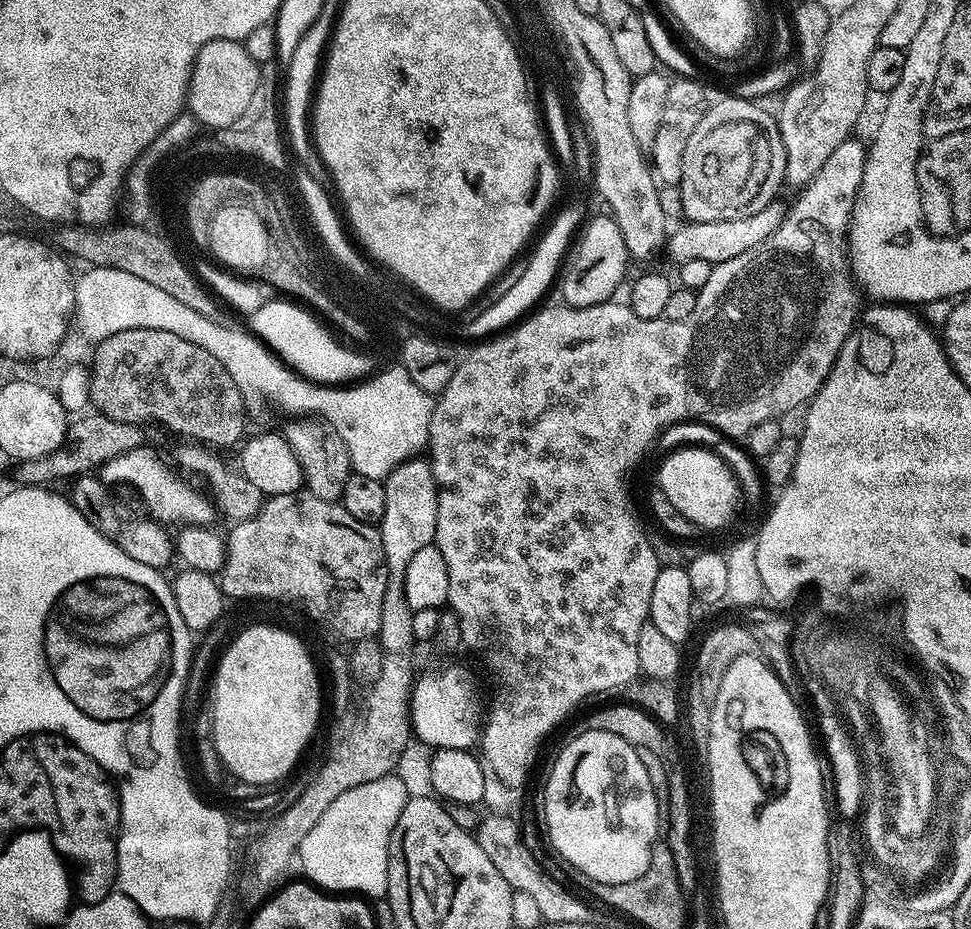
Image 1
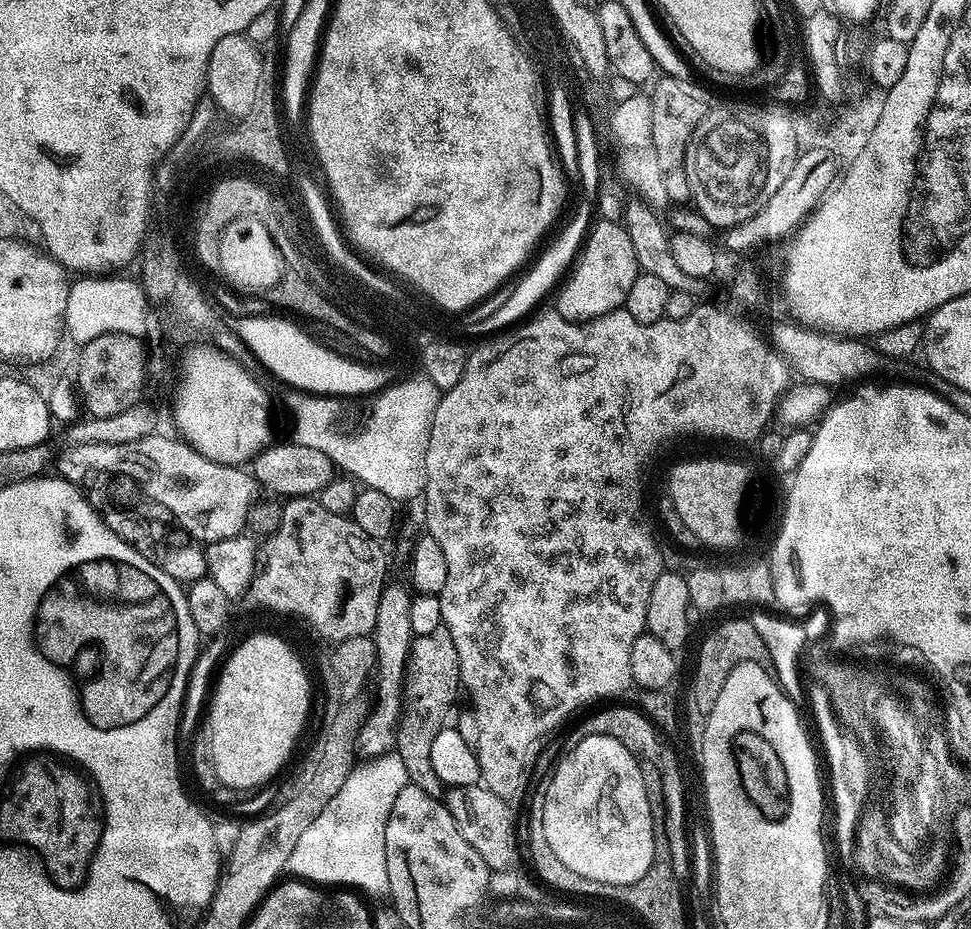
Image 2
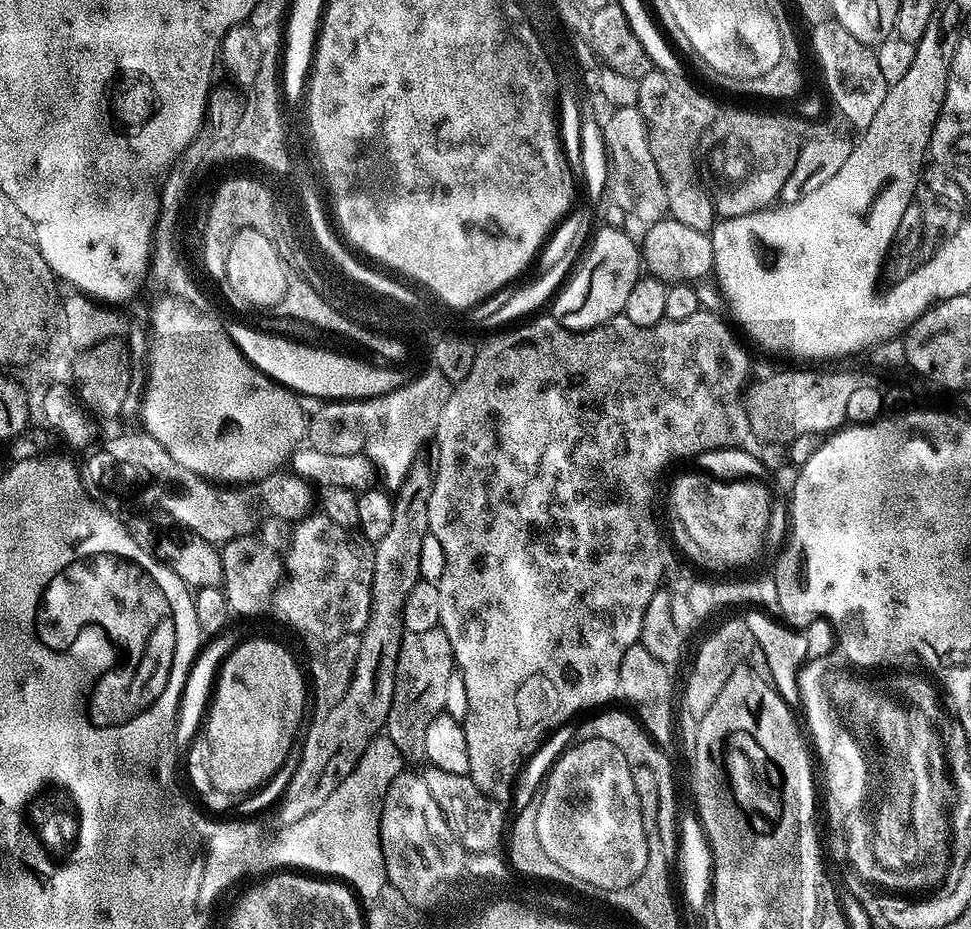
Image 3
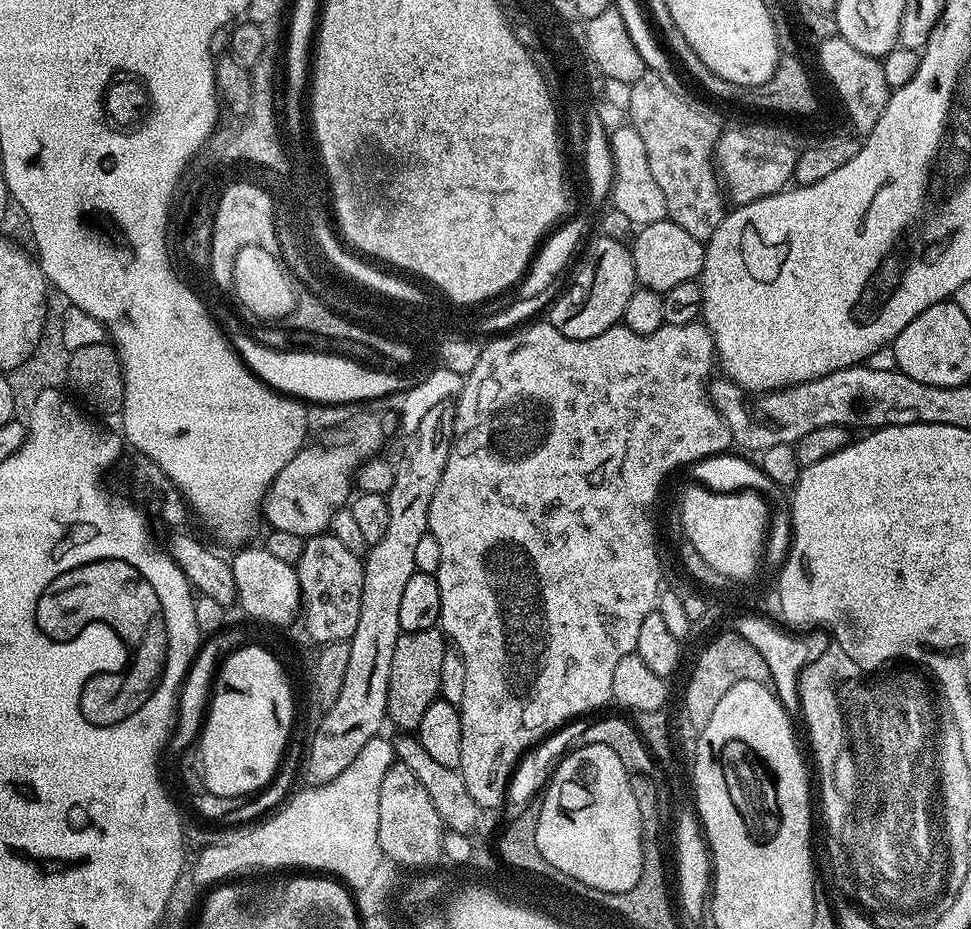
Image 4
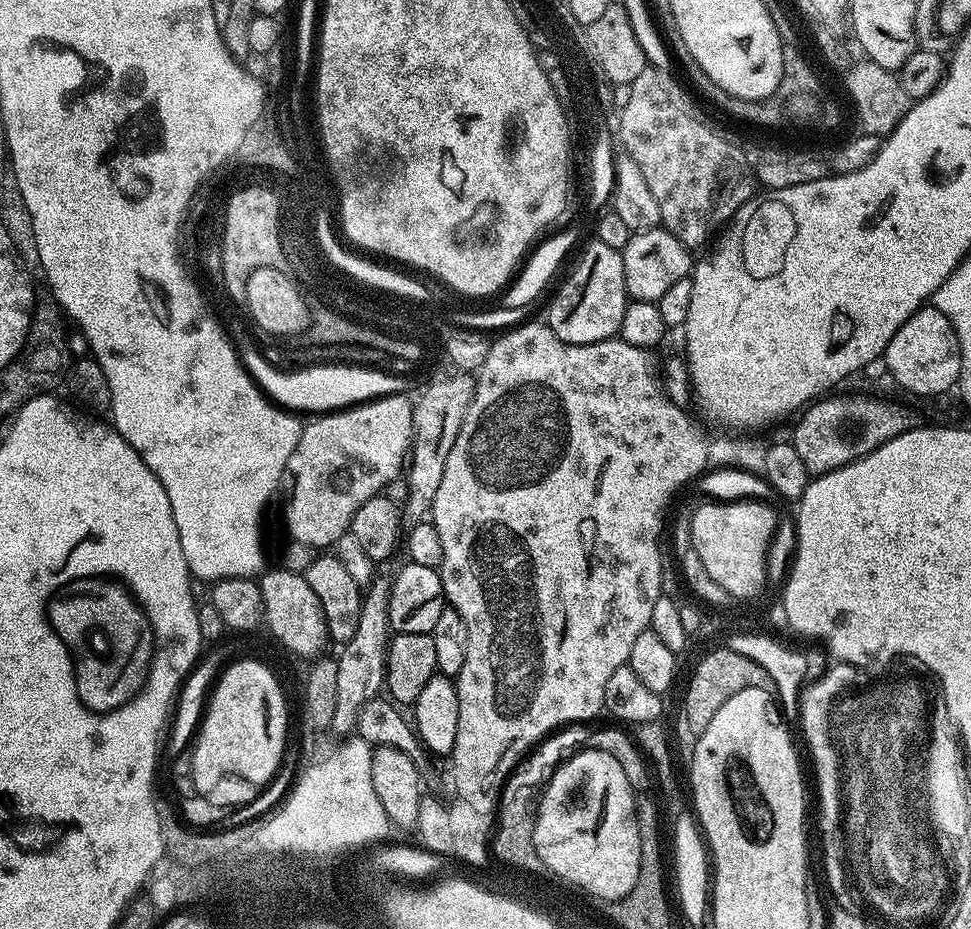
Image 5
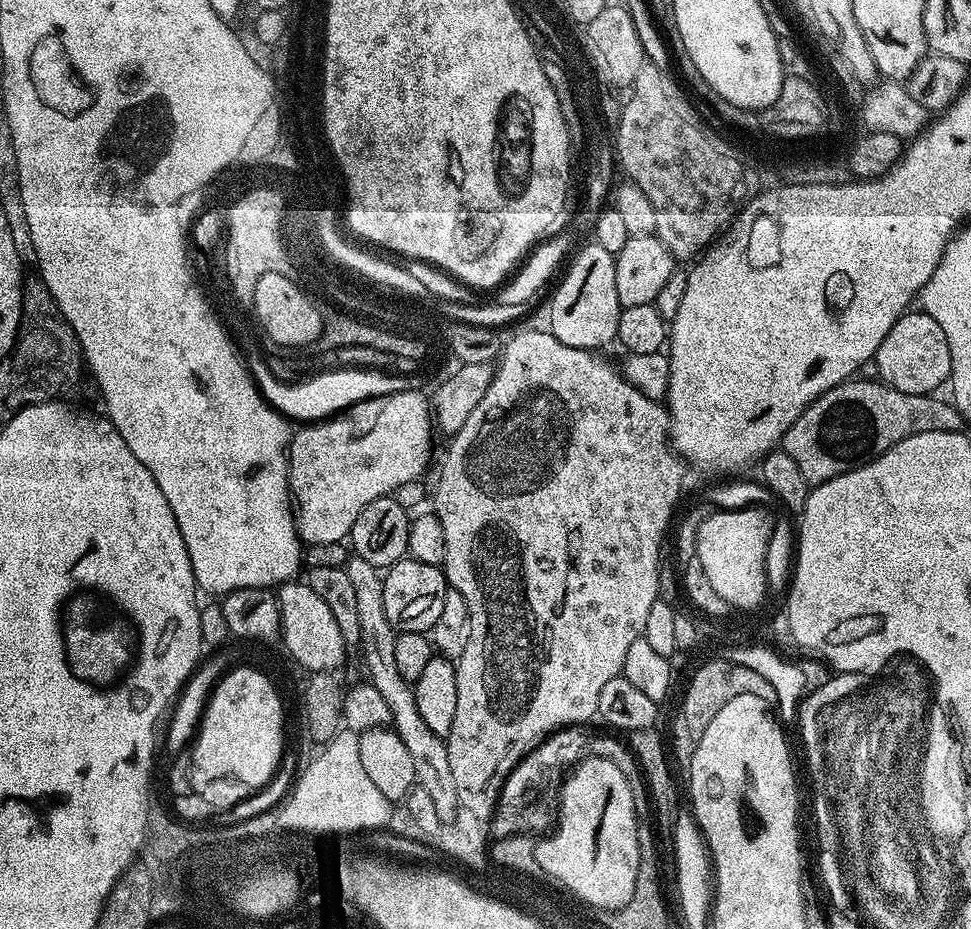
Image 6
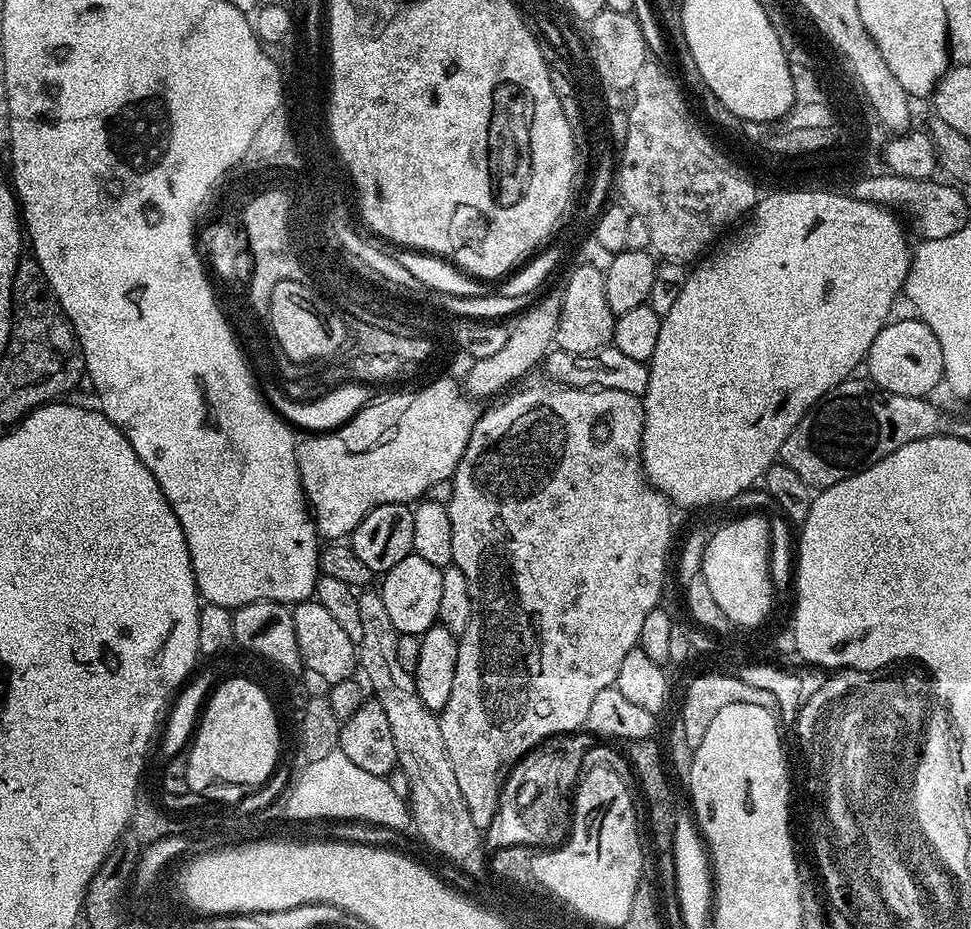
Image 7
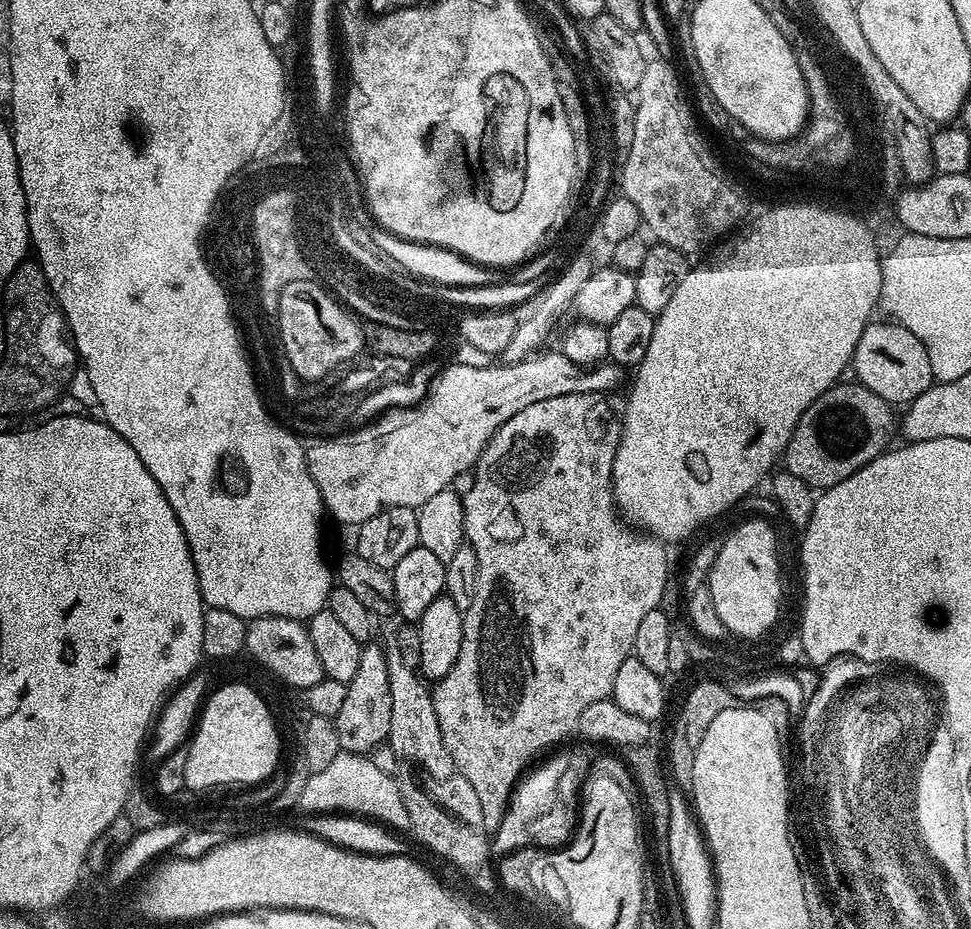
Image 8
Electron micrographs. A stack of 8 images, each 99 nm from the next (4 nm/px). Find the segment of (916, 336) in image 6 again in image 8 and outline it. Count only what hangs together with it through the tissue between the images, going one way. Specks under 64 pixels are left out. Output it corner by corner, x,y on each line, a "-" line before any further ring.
870,322
866,326
866,330
862,330
862,338
858,338
858,346
852,355
852,362
850,365
851,371
856,371
855,379
862,386
866,386
866,390
874,390
874,394
878,394
878,398
882,398
887,404
893,406
907,406
911,404
914,398
918,398
923,394
927,388
931,388
934,383
934,377
930,370
930,354
926,354
926,346
922,346
922,342
918,342
918,338
914,334
910,334
910,330
906,330
901,324
895,322
884,322
888,324
876,324
877,322

